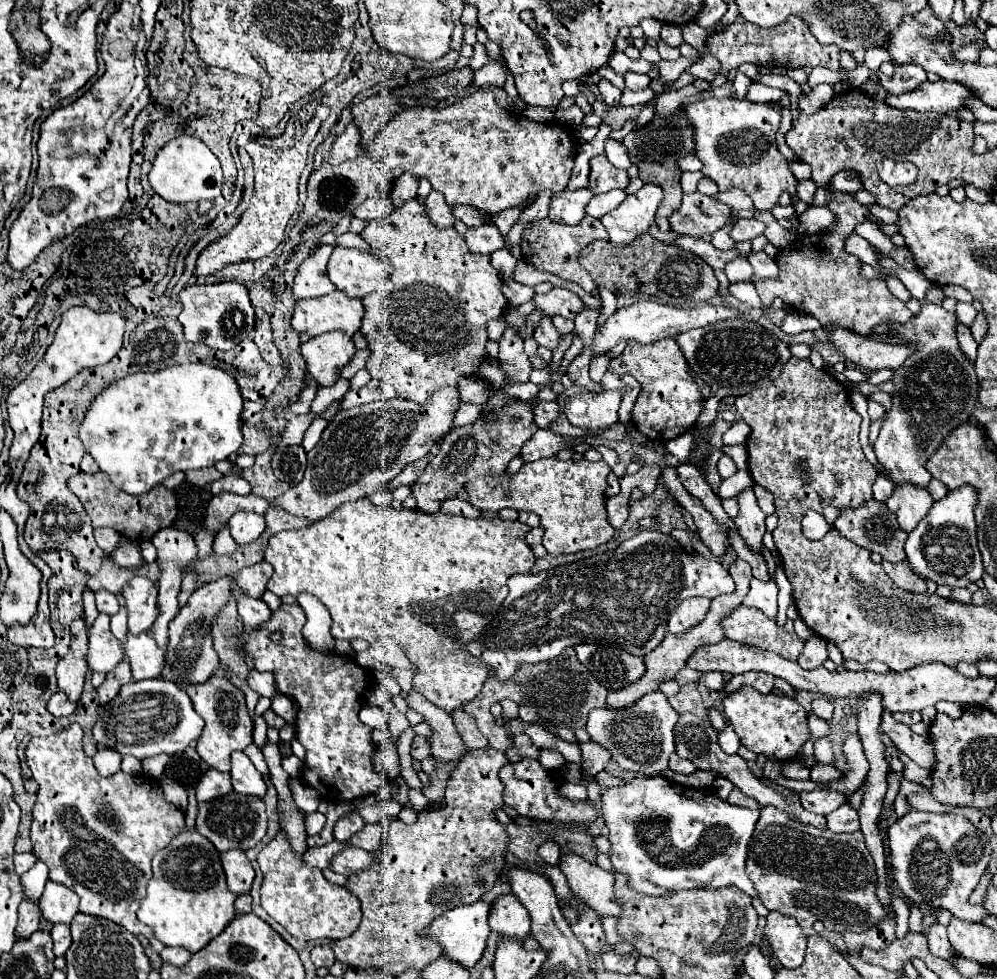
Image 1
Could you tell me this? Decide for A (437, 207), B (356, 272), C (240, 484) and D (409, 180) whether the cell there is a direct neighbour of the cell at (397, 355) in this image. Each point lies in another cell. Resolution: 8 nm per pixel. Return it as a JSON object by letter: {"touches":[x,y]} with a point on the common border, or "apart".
{"A":{"touches":[431,221]},"B":{"touches":[389,275]},"C":"apart","D":{"touches":[405,201]}}

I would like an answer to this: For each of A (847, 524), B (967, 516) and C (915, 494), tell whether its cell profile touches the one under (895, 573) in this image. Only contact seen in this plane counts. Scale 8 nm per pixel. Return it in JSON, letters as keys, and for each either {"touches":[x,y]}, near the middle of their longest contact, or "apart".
{"A":{"touches":[894,562]},"B":{"touches":[914,572]},"C":"apart"}

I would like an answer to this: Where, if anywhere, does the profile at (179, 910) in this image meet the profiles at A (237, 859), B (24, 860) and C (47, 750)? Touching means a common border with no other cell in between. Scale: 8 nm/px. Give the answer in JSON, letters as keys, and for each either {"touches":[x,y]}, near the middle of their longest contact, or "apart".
{"A":{"touches":[225,875]},"B":"apart","C":{"touches":[149,881]}}

